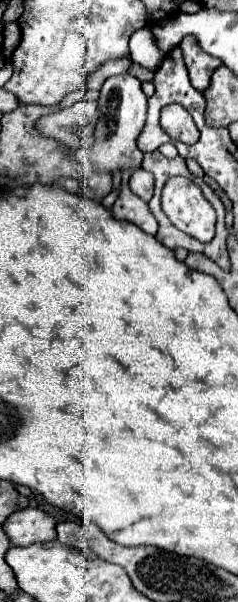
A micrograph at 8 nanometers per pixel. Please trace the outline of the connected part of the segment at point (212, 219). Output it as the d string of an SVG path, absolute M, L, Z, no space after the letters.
M171 177L162 191L162 211L184 233L198 240L212 240L216 231L216 215L204 199L200 187L185 177Z

